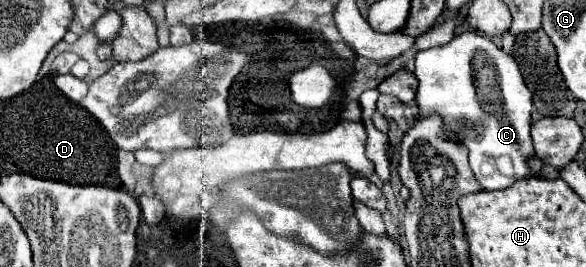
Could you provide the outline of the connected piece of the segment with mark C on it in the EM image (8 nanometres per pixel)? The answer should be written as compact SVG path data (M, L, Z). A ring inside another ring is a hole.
M469 31L457 35L451 43L443 47L433 47L415 53L415 77L419 79L417 103L419 115L439 113L445 119L445 129L449 129L455 139L465 143L471 155L471 169L483 189L507 189L519 179L533 177L529 167L529 157L533 155L533 143L529 135L531 127L531 91L523 83L521 71L513 57L499 49L489 37Z

